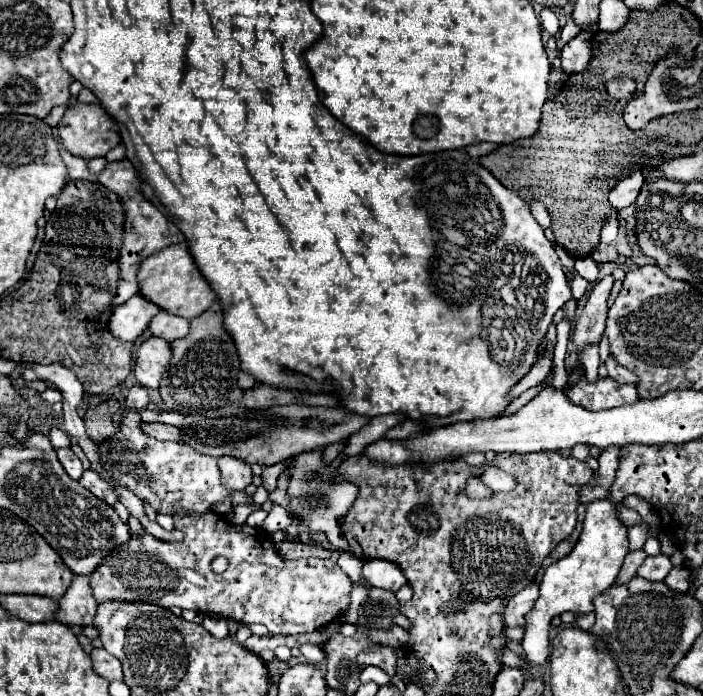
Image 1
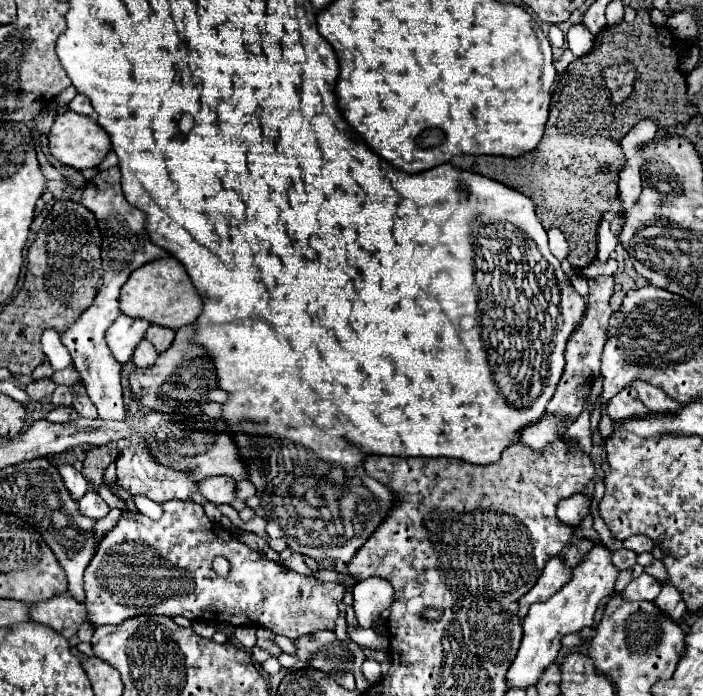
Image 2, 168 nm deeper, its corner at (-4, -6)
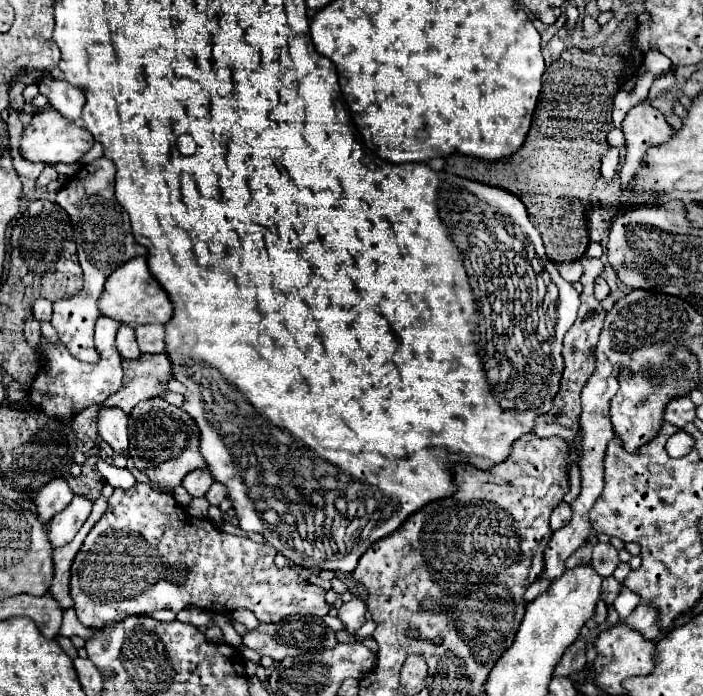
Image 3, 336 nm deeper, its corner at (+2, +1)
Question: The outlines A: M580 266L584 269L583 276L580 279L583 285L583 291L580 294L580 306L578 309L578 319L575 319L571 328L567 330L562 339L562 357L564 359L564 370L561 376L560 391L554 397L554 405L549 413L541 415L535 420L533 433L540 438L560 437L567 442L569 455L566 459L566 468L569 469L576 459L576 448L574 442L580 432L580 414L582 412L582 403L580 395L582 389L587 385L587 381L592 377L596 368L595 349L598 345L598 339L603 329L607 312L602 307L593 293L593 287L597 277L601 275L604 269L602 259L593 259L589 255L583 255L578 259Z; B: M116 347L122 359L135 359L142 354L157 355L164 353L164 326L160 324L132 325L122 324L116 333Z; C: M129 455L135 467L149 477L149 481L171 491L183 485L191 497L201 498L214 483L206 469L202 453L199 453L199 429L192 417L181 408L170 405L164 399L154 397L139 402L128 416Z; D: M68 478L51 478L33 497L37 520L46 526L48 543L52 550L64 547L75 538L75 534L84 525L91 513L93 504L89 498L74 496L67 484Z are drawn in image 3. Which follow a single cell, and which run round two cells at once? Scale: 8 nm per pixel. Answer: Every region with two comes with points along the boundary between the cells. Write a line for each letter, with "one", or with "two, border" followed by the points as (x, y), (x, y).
A: one
B: two, border (134, 327), (134, 339), (141, 354)
C: two, border (205, 468), (191, 470), (182, 479), (181, 484)
D: two, border (74, 496), (65, 508), (60, 510), (45, 525)

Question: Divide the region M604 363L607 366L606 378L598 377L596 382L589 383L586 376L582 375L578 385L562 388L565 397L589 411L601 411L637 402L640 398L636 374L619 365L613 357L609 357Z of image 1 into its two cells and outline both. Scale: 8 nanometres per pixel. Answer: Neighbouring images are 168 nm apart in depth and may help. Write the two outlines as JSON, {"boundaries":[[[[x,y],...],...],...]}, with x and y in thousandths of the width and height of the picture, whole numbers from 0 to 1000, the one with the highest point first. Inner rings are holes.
{"boundaries":[[[[866,513],[859,522],[863,526],[863,537],[871,546],[883,552],[900,552],[908,556],[908,542],[905,537],[881,524],[878,519],[873,519],[872,513]]],[[[828,539],[822,553],[802,556],[799,562],[812,578],[821,579],[838,591],[896,582],[910,573],[908,556],[900,552],[876,549],[866,539],[862,543],[851,542],[845,550],[838,550],[834,540]]]]}

